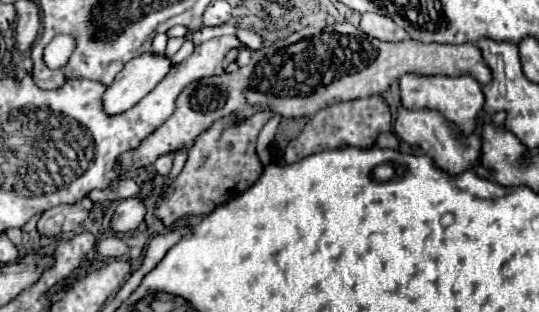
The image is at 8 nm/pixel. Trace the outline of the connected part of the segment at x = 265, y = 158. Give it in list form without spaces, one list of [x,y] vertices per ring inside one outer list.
[[[275,114],[262,128],[256,143],[256,152],[260,162],[267,166],[271,164],[271,145],[282,117]]]

